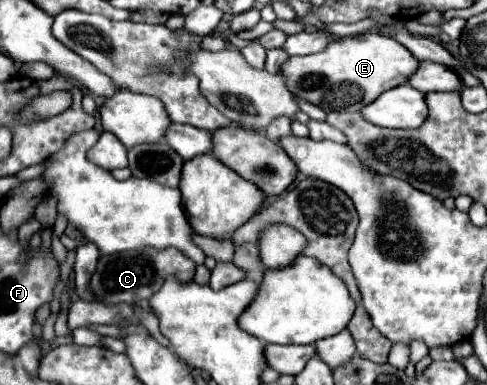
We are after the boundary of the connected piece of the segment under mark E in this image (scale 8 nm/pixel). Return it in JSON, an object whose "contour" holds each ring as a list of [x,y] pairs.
{"contour":[[[368,32],[356,38],[342,38],[330,42],[324,52],[310,56],[290,56],[280,74],[286,78],[288,90],[324,112],[348,112],[362,110],[366,104],[376,100],[382,92],[404,84],[410,74],[416,72],[418,60],[394,38],[378,32]]]}

